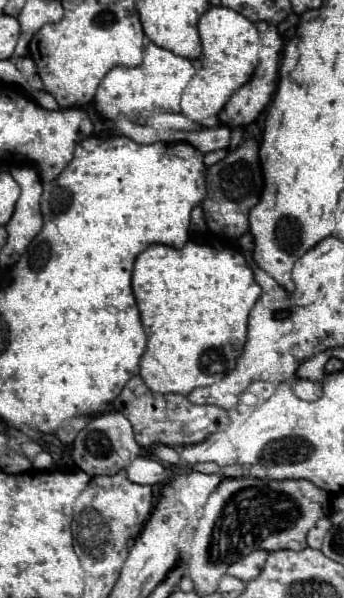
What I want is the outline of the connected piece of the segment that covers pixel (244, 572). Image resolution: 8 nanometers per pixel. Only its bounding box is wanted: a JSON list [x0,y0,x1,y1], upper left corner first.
[226,551,266,581]

